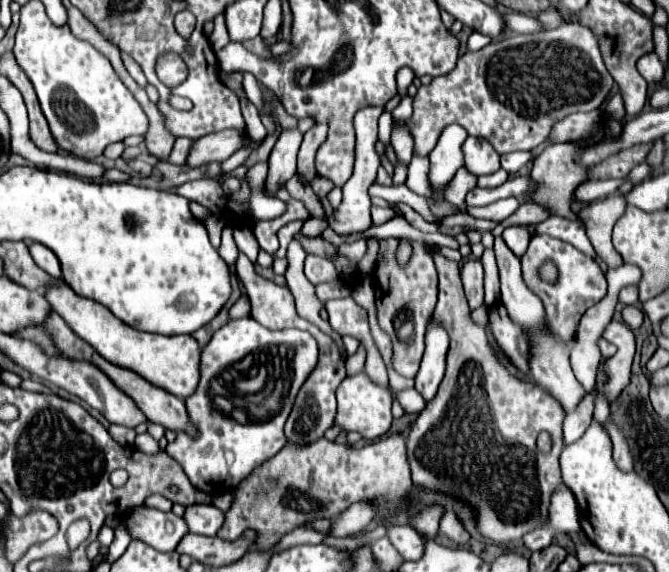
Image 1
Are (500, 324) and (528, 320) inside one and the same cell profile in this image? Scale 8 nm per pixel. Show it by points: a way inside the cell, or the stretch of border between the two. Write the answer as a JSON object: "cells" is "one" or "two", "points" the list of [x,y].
{"cells":"two","points":[[499,302],[503,303],[509,318],[523,329],[526,339],[530,344],[528,376]]}

